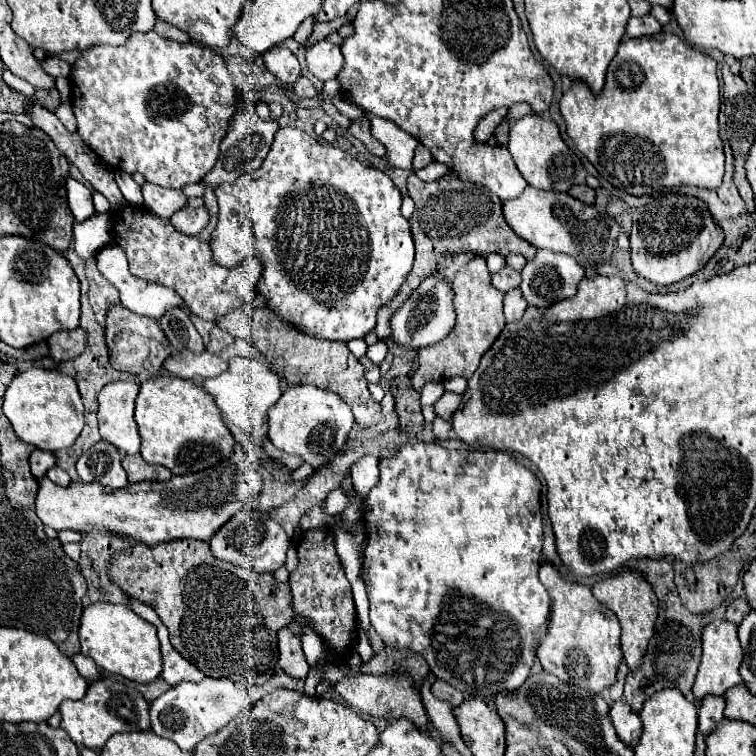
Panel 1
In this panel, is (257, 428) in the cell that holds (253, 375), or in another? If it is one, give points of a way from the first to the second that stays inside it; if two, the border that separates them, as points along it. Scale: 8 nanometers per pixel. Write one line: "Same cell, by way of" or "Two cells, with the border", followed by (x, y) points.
Same cell, by way of (256, 401)

